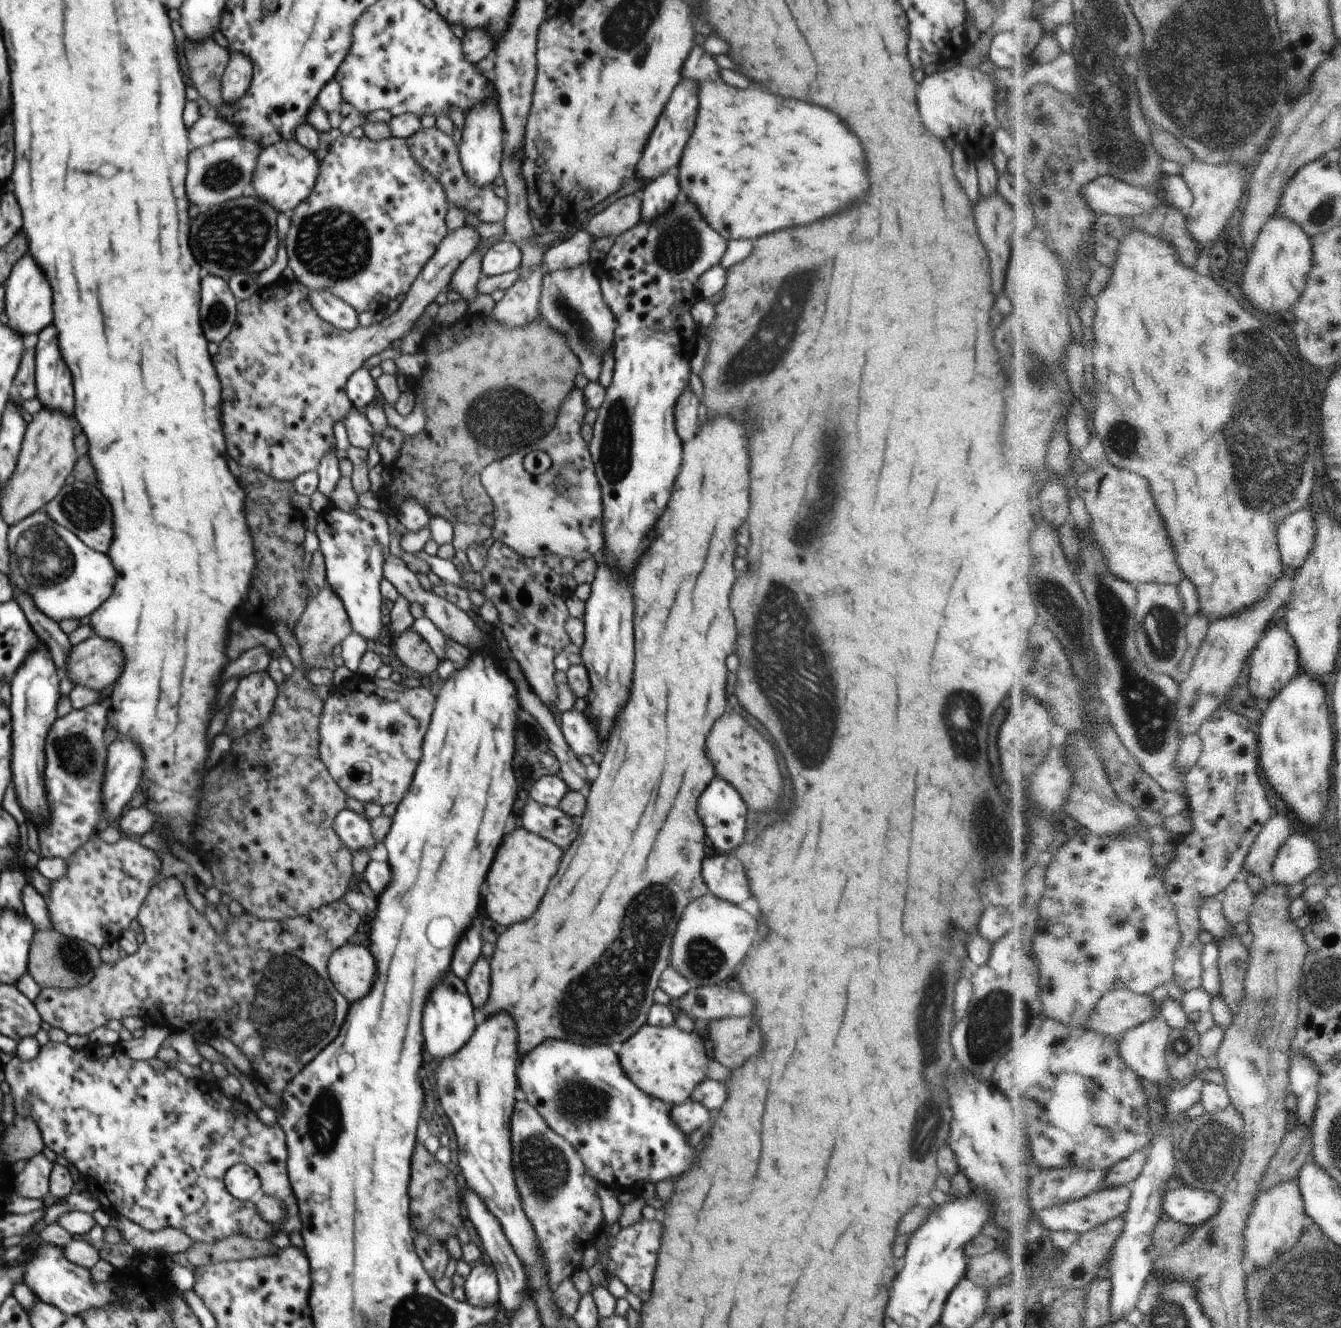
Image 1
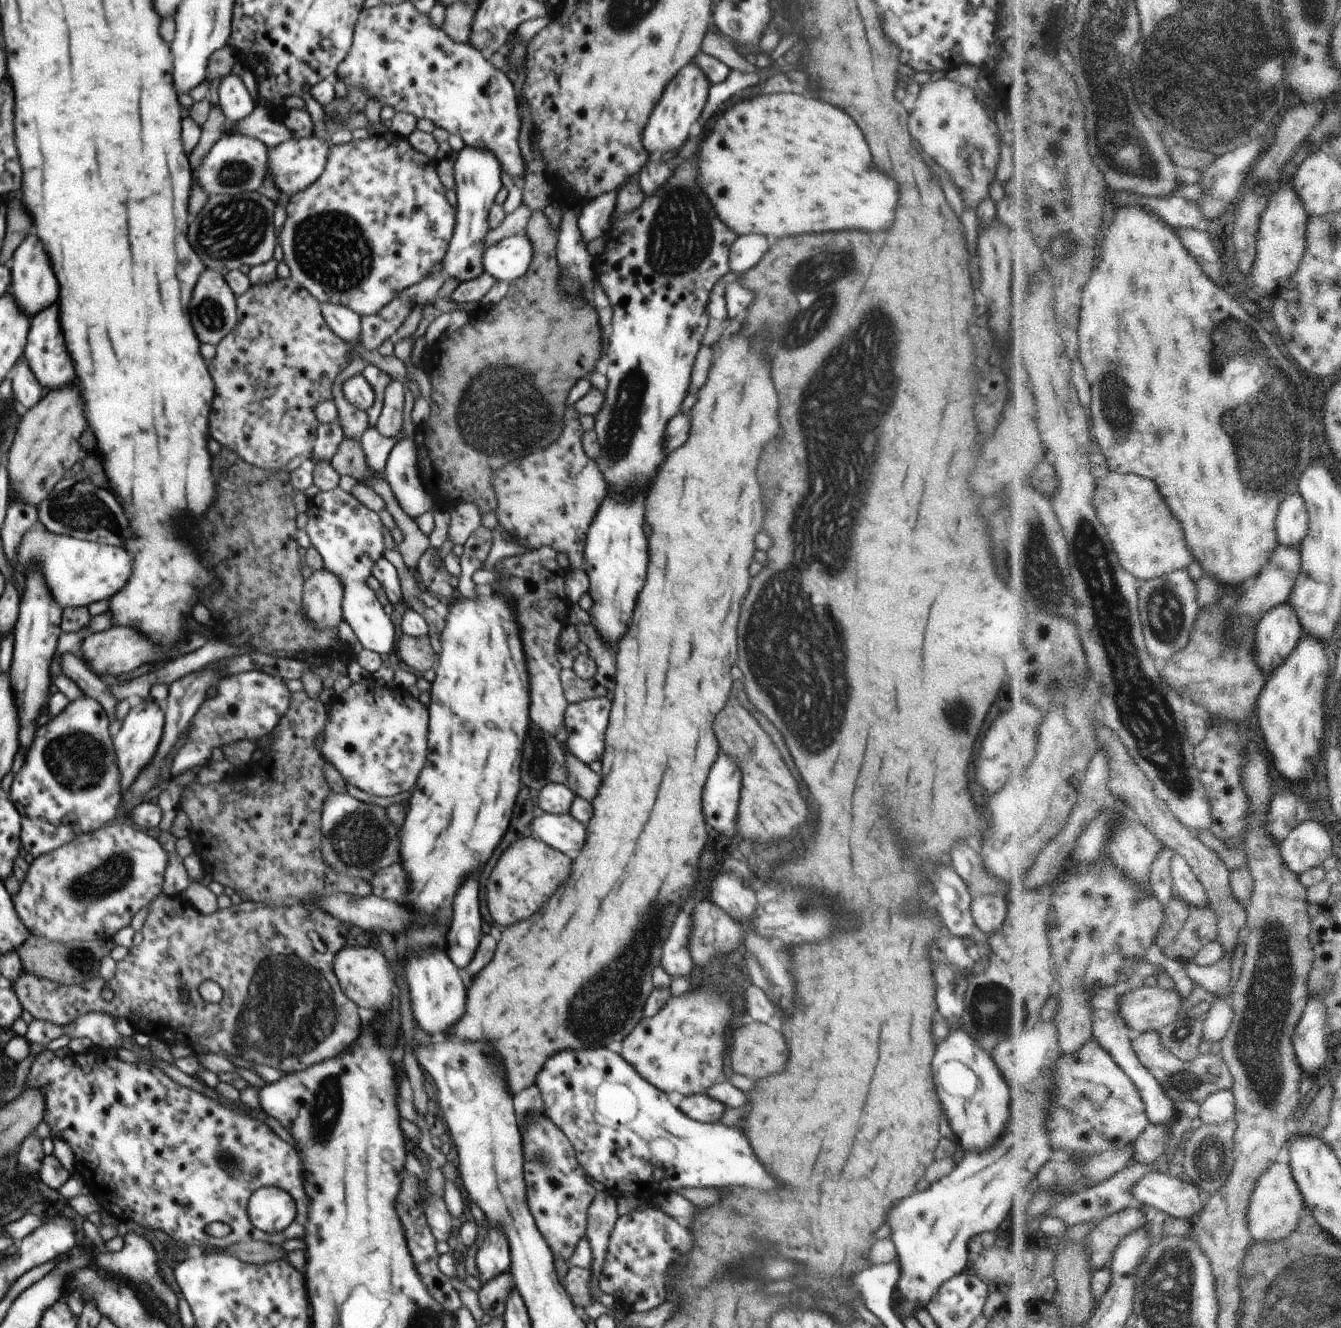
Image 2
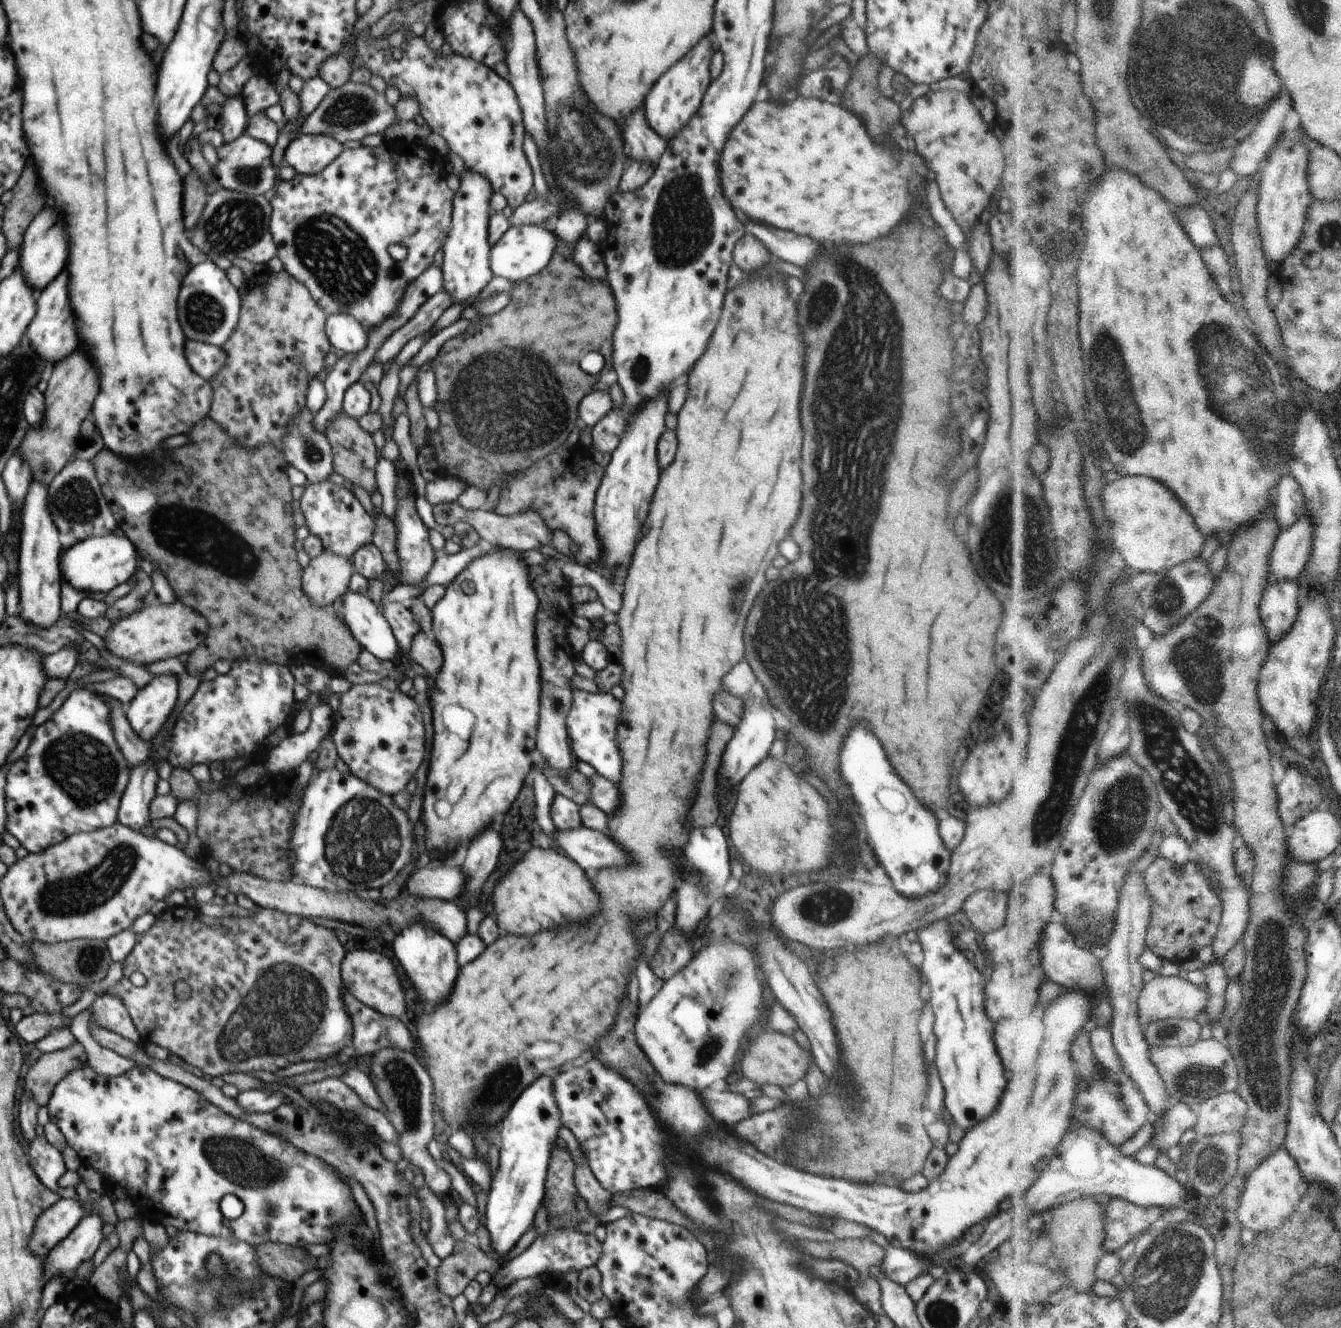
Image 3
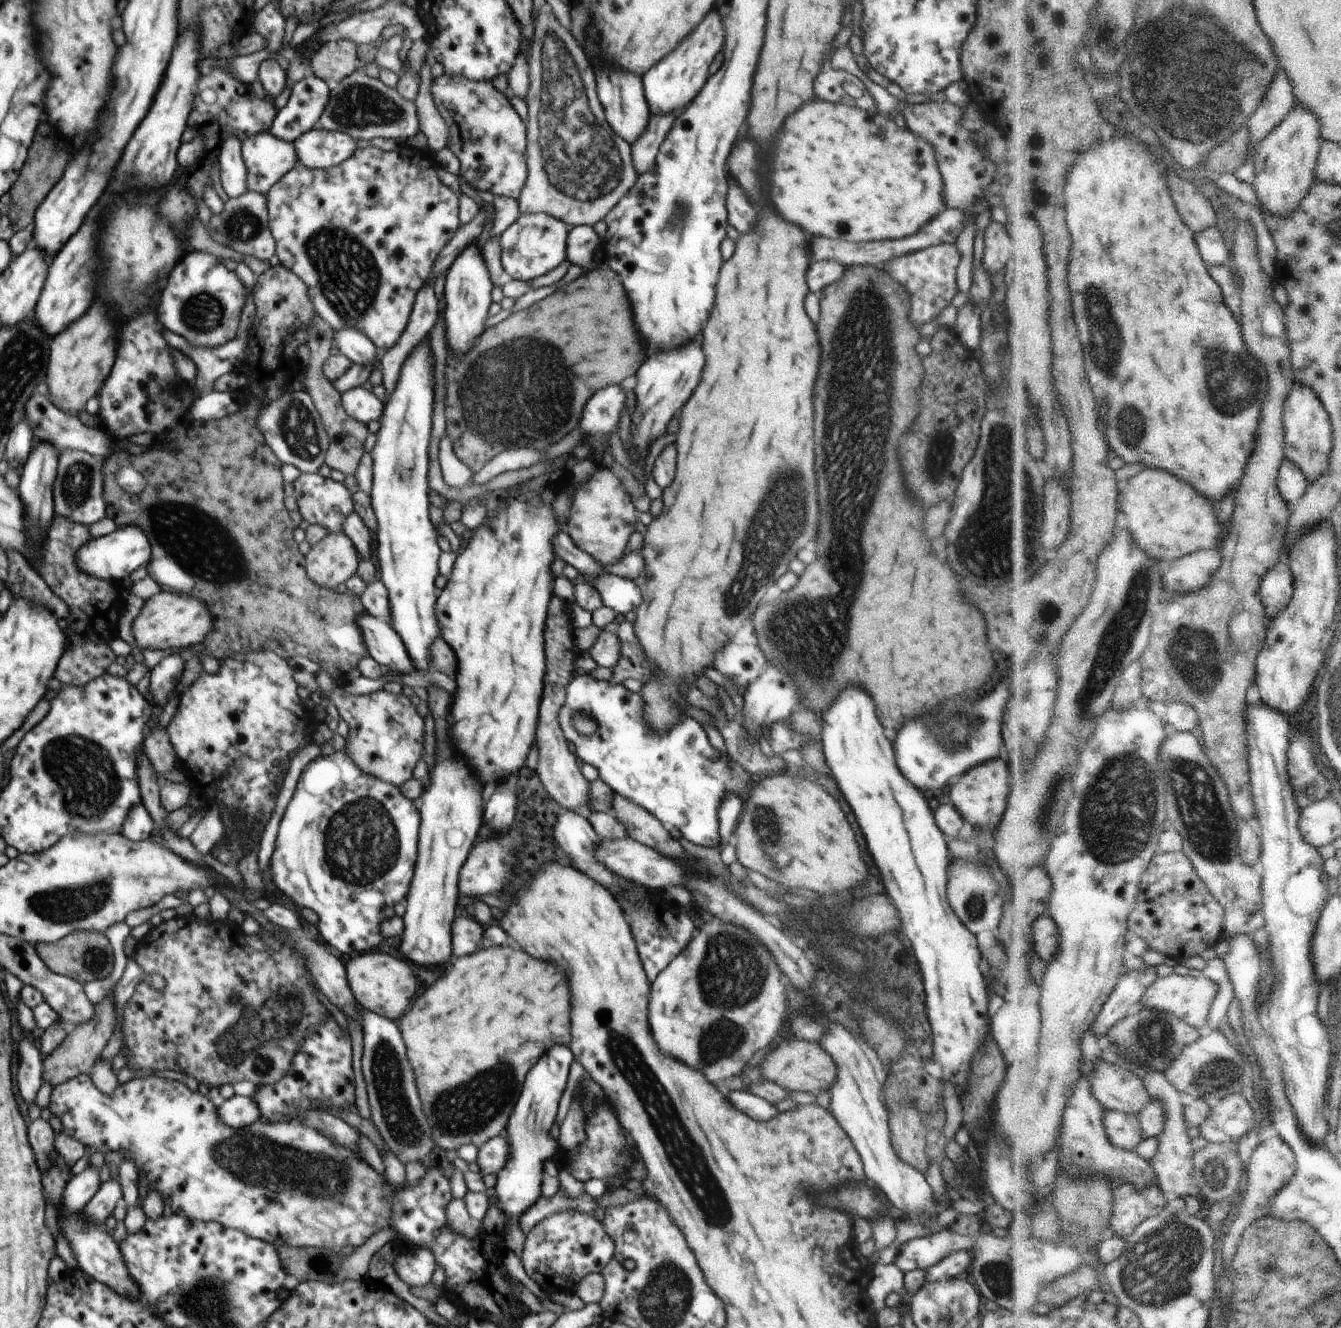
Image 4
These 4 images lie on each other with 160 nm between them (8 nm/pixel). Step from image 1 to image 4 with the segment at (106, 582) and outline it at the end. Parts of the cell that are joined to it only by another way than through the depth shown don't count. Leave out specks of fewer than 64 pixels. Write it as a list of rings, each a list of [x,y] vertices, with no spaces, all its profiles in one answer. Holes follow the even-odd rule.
[[[128,525],[118,527],[115,532],[103,537],[92,538],[90,544],[84,544],[76,552],[76,562],[78,562],[76,566],[91,577],[120,584],[125,576],[130,576],[140,566],[146,566],[151,554],[152,549],[148,537],[138,527]]]

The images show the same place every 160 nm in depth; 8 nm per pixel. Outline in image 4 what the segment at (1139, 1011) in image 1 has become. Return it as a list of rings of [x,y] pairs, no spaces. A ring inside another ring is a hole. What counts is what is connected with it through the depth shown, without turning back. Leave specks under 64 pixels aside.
[[[1174,973],[1167,977],[1160,976],[1154,984],[1150,985],[1141,1001],[1144,1002],[1144,1008],[1174,1013],[1183,1021],[1187,1021],[1188,1024],[1202,1028],[1202,1026],[1209,1024],[1211,1010],[1215,1006],[1216,1000],[1219,999],[1221,990],[1221,984],[1210,977],[1181,976]]]

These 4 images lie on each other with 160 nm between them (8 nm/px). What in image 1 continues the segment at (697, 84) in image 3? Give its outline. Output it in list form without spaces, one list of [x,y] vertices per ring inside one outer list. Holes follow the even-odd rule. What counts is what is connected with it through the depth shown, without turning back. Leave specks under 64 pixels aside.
[[[682,80],[676,85],[664,112],[658,117],[658,122],[648,137],[642,156],[636,165],[635,179],[641,179],[645,184],[668,172],[676,172],[683,150],[692,134],[696,110],[698,110],[698,86],[692,80]]]

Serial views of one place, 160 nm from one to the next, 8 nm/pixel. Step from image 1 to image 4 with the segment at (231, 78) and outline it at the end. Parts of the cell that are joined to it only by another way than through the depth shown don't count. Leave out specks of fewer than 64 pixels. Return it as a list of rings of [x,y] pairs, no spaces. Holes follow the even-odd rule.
[[[228,135],[217,156],[221,185],[229,198],[239,197],[247,191],[247,168],[241,153],[241,141],[236,135]]]

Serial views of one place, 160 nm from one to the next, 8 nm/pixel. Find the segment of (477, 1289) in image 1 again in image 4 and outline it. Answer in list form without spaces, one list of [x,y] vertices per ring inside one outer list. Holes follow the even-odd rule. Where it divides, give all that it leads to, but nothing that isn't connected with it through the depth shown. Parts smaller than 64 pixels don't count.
[[[554,1046],[538,1060],[538,1064],[528,1072],[520,1100],[501,1134],[507,1138],[509,1157],[502,1170],[496,1174],[494,1188],[498,1197],[497,1206],[506,1215],[506,1221],[510,1219],[519,1223],[520,1216],[541,1196],[544,1162],[550,1160],[558,1148],[558,1142],[550,1135],[550,1128],[556,1120],[558,1102],[566,1088],[570,1064],[574,1059],[571,1048]]]

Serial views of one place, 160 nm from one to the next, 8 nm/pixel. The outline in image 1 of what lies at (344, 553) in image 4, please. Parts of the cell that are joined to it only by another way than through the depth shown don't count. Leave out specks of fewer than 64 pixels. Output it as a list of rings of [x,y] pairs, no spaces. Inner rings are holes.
[[[322,587],[317,596],[309,597],[306,608],[293,628],[294,641],[300,647],[303,664],[312,669],[336,670],[332,656],[334,646],[352,632],[352,625],[340,597],[329,587]]]

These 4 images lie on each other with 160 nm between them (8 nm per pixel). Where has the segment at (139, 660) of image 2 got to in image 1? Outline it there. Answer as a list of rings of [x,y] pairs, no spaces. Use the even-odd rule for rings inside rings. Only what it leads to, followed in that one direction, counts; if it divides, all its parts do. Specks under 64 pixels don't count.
[[[93,634],[84,642],[73,645],[68,653],[65,667],[61,671],[61,676],[68,676],[74,685],[100,693],[104,688],[115,684],[116,679],[123,671],[124,663],[124,653],[117,644]]]

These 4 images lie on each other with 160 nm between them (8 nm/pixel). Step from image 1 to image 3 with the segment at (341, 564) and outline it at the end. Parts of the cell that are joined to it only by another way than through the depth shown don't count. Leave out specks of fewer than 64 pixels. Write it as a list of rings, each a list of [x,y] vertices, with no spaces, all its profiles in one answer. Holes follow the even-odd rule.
[[[329,480],[308,483],[299,501],[309,534],[320,537],[324,550],[354,560],[357,550],[371,544],[375,520],[344,485],[337,485]],[[346,591],[342,596],[343,618],[352,636],[361,644],[364,651],[380,660],[391,660],[398,652],[398,641],[383,615],[381,608],[368,596],[354,591]]]

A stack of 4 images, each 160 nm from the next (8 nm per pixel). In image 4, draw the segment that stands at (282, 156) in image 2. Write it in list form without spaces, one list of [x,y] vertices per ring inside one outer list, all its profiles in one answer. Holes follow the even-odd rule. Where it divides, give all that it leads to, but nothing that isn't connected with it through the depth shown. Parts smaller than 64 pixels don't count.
[[[314,128],[293,142],[298,163],[309,169],[336,166],[356,150],[356,140],[340,131]]]

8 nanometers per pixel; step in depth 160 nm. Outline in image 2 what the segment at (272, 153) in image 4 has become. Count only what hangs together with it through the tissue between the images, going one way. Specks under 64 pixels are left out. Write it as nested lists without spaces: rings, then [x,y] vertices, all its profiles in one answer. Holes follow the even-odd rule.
[[[223,134],[202,158],[194,178],[206,194],[235,195],[241,192],[260,191],[267,177],[269,148],[256,138]]]

